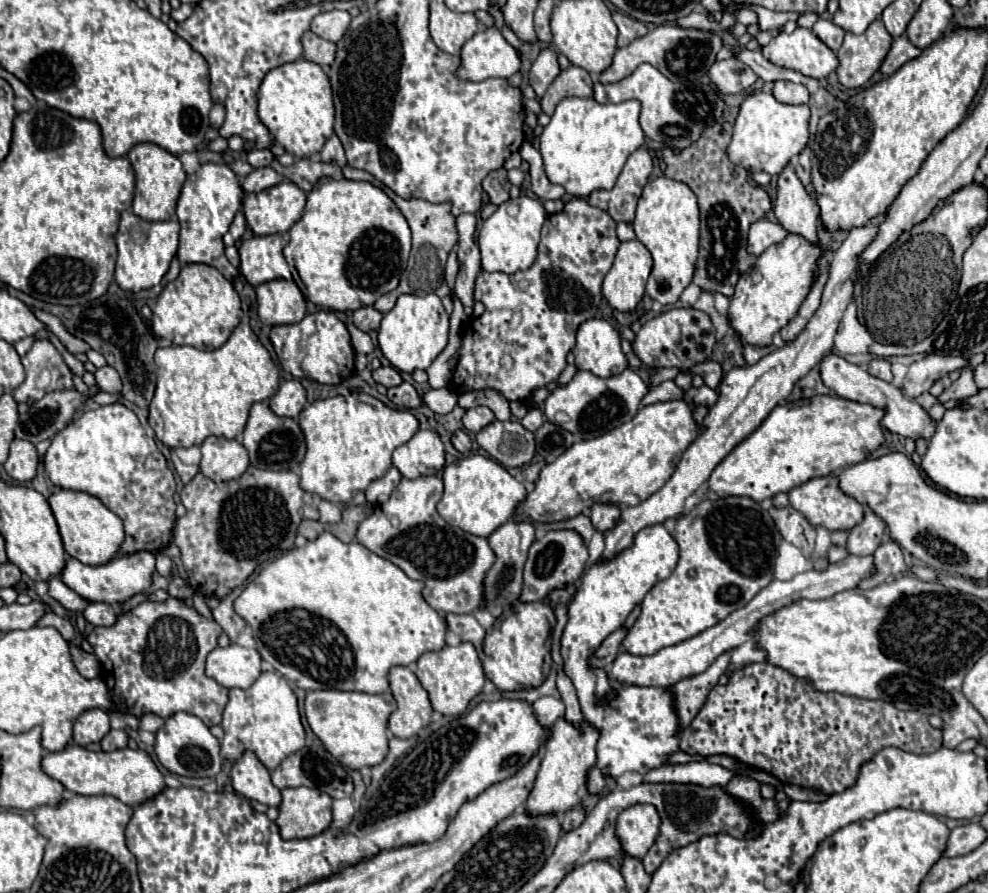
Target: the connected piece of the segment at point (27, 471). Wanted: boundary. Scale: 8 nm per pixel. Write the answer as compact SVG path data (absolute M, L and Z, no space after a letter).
M14 439L10 445L10 457L4 463L6 473L20 481L32 481L36 475L36 467L38 467L38 453L36 447L30 441L22 441L22 439Z

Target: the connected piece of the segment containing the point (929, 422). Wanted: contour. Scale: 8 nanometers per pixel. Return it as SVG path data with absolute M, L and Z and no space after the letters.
M826 355L822 359L822 365L820 365L820 375L822 375L822 381L826 387L830 387L832 391L838 393L838 397L844 397L844 399L850 399L850 401L858 401L858 403L868 403L876 409L882 409L884 411L884 417L880 421L880 425L890 431L890 433L896 433L896 435L902 435L906 439L932 439L934 433L936 433L936 421L928 415L928 411L924 407L920 407L916 401L910 401L902 395L902 391L878 377L872 377L866 369L862 369L860 365L852 365L848 361L844 361L842 357L836 357L836 355Z

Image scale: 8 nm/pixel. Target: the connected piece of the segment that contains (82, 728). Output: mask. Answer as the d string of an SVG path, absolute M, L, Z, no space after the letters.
M88 709L74 721L74 743L86 747L88 743L102 741L110 731L110 717L102 709Z

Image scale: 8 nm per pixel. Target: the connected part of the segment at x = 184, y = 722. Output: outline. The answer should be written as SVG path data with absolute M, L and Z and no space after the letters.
M174 713L164 721L164 727L156 733L154 751L158 761L172 773L184 777L216 777L222 767L220 743L210 729L190 713Z

